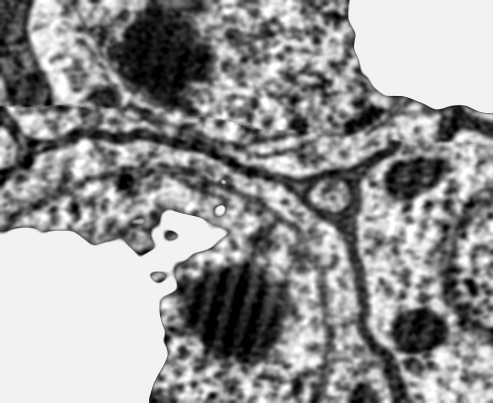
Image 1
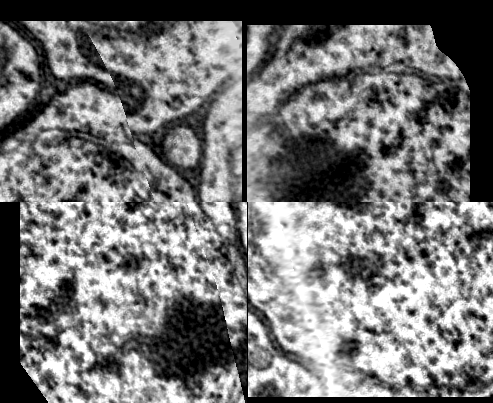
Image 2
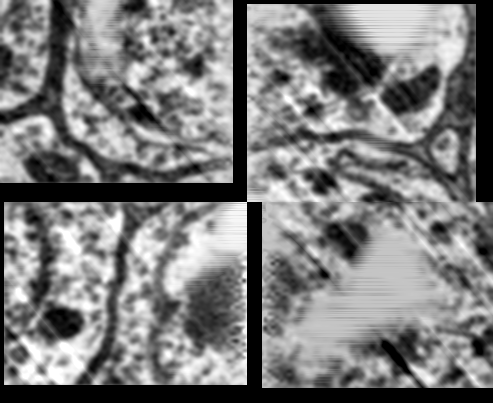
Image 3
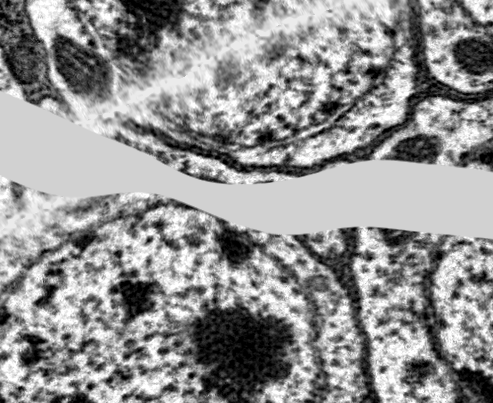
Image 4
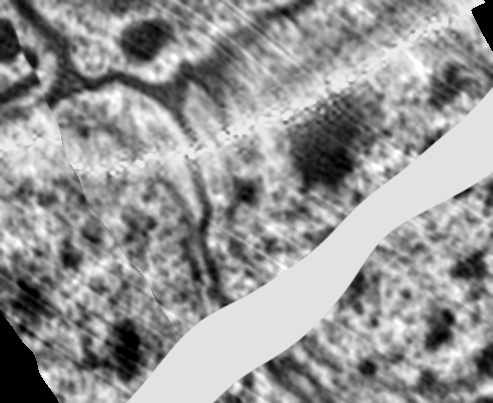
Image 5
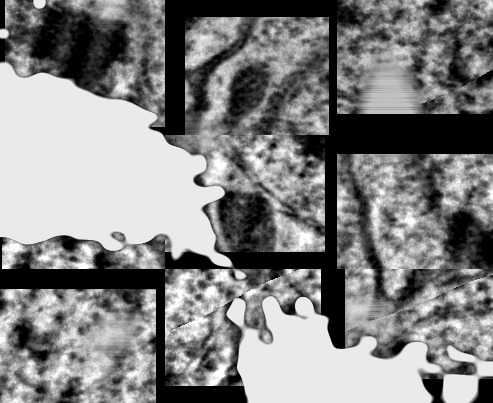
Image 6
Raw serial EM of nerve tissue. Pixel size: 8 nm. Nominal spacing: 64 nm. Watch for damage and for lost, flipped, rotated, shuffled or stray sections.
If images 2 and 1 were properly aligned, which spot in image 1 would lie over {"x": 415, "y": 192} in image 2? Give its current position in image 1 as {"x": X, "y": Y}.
{"x": 174, "y": 389}

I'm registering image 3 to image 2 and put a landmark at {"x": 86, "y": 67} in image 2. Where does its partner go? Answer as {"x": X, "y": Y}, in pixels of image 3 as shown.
{"x": 54, "y": 145}

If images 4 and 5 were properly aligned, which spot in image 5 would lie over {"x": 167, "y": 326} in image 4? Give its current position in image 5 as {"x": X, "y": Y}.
{"x": 339, "y": 209}

